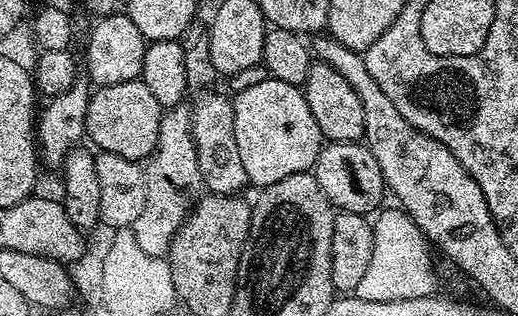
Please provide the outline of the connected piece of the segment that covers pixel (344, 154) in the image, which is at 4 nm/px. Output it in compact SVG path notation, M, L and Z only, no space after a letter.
M327 142L314 162L312 174L320 189L324 189L330 204L338 211L369 216L383 206L382 194L385 196L388 188L380 173L380 165L376 165L376 157L372 157L365 142Z

